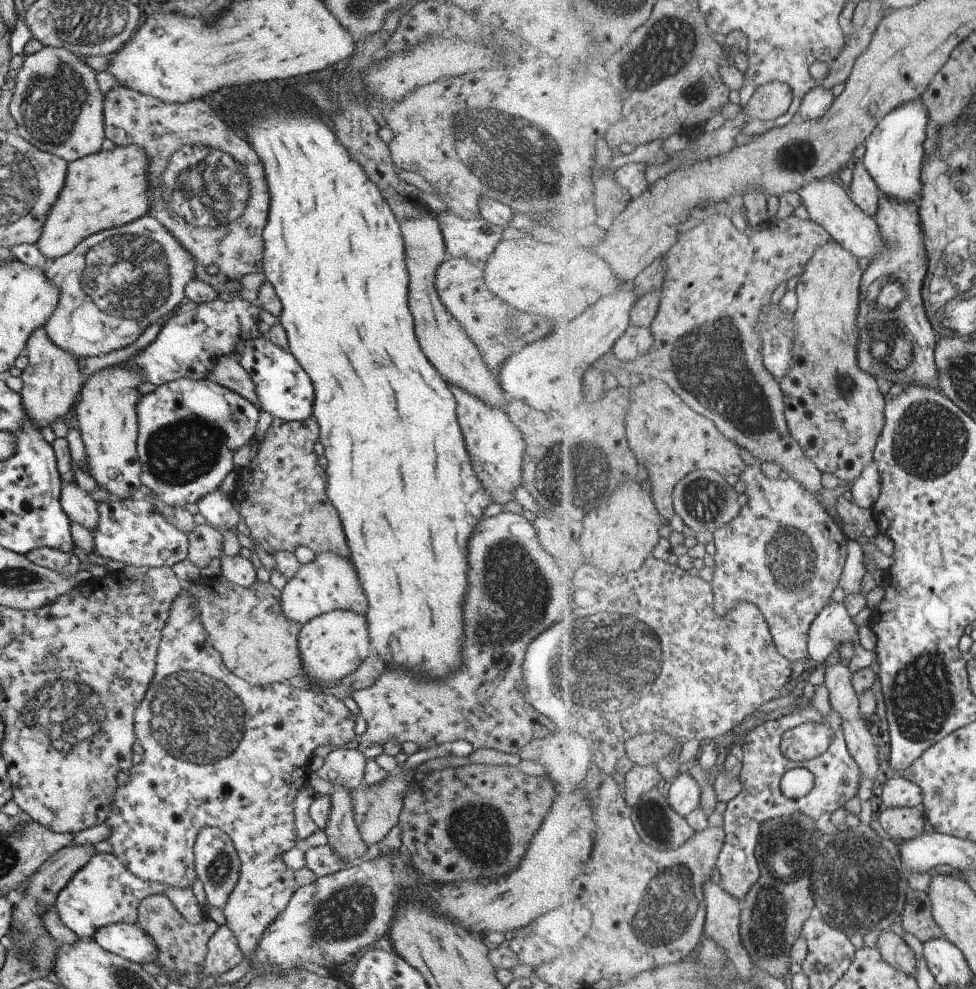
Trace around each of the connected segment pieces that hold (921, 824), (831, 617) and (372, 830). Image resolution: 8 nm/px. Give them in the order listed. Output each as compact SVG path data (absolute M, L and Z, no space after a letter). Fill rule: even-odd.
M922 807L885 808L880 814L880 825L892 836L892 840L906 842L920 837L927 826Z
M830 602L813 621L812 628L809 633L808 645L810 658L818 663L827 664L835 657L835 648L842 642L854 641L859 644L859 627L853 623L853 619L849 616L845 604Z
M396 770L395 773L388 773L381 782L376 785L351 789L350 805L353 811L354 823L363 842L368 847L370 844L379 843L385 837L387 832L398 824L398 814L402 809L402 799L410 789L413 778L411 770Z

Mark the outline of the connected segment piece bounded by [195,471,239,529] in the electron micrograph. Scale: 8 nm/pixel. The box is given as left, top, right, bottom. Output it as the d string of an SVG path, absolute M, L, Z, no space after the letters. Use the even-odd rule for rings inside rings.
M229 471L213 492L204 494L195 502L199 514L203 516L207 524L215 528L235 528L239 520L238 512L235 511L235 506L230 500L231 496L228 496L233 488L234 477L235 473Z

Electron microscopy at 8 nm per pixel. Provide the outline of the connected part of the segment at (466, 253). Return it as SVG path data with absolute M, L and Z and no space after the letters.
M458 214L436 216L449 258L487 260L501 238L501 227L489 224L480 216L463 218Z

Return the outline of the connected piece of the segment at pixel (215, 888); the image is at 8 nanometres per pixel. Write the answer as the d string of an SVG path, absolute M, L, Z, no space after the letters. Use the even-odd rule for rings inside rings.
M203 827L197 831L193 846L194 871L202 882L206 904L222 909L238 879L240 862L228 834L217 827Z

